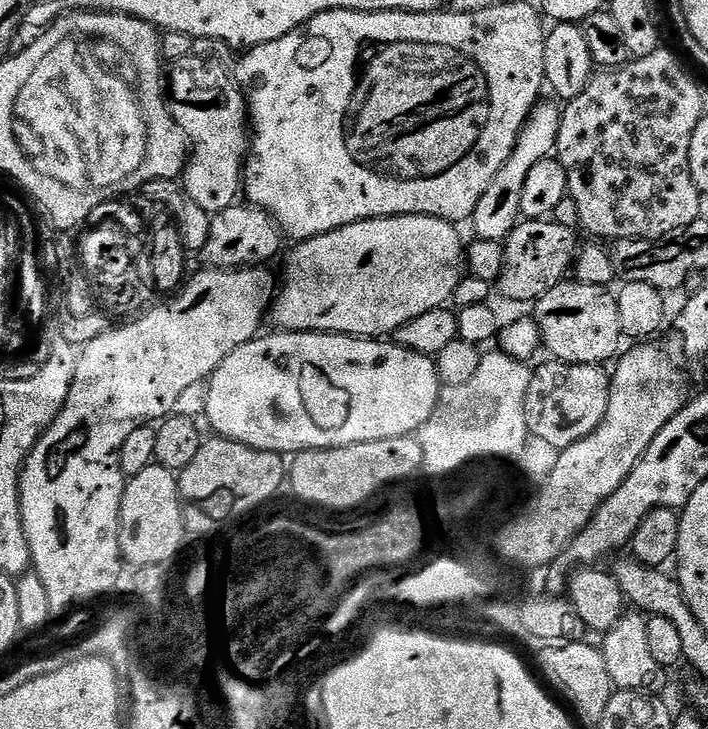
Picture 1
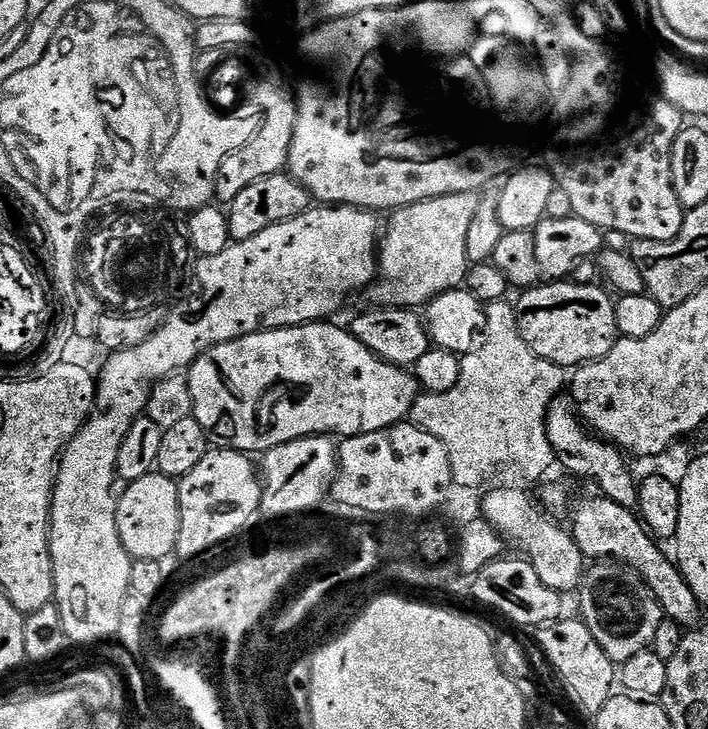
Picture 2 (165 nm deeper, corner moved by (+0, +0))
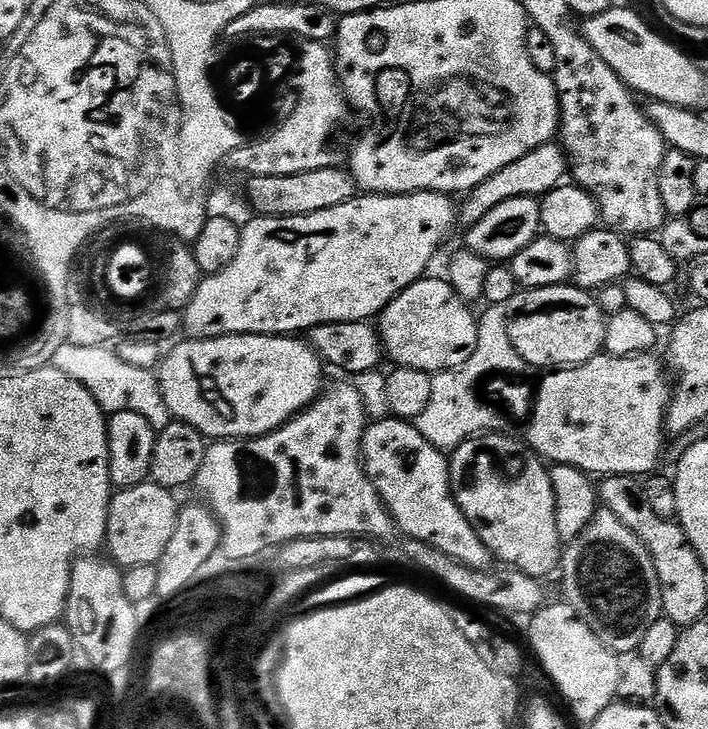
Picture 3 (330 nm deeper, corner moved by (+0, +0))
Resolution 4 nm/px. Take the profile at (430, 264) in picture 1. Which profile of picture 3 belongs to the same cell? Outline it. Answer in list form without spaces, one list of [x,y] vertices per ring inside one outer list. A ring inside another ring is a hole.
[[[553,142],[538,146],[534,150],[530,150],[530,154],[518,158],[518,162],[510,162],[510,166],[502,166],[502,170],[498,170],[498,174],[490,174],[490,178],[486,178],[486,182],[482,182],[467,193],[465,200],[468,201],[462,204],[458,212],[459,223],[464,226],[477,224],[483,216],[490,214],[490,210],[494,210],[494,206],[515,196],[543,198],[553,188],[560,187],[568,171],[568,158],[559,143]]]

